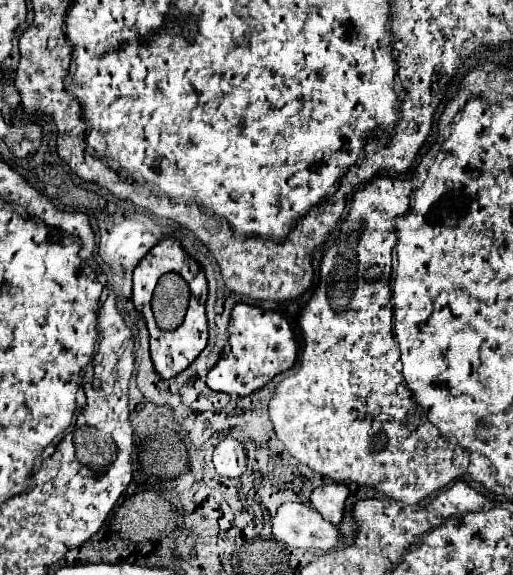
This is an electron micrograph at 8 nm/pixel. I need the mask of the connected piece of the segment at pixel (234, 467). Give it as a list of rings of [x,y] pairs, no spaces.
[[[225,438],[215,448],[213,464],[215,464],[215,468],[217,468],[217,472],[221,476],[239,478],[245,472],[245,464],[247,464],[247,456],[245,456],[243,444],[239,440]]]

